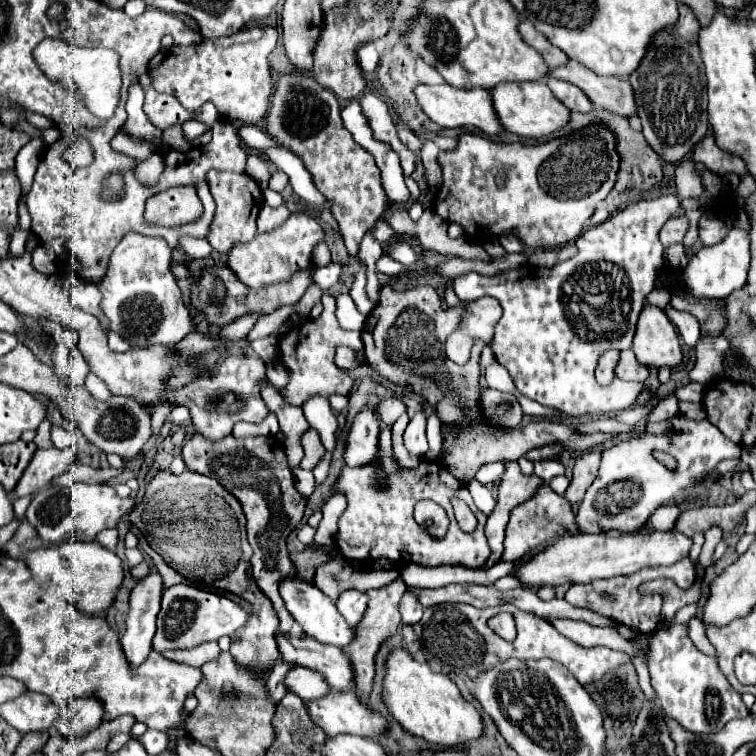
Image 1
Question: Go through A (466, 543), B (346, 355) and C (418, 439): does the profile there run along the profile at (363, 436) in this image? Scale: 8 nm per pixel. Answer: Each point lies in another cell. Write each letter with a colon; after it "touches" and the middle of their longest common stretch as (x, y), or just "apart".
A: touches (375, 454)
B: apart
C: apart

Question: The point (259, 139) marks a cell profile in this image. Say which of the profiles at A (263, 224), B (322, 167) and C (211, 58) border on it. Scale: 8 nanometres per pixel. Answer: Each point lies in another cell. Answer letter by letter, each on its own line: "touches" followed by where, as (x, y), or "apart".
A: apart
B: touches (278, 140)
C: touches (247, 124)

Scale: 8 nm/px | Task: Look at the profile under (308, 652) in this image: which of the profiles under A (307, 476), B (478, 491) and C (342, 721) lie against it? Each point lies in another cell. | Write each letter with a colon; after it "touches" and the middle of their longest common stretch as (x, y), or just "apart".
A: apart
B: apart
C: touches (340, 690)

